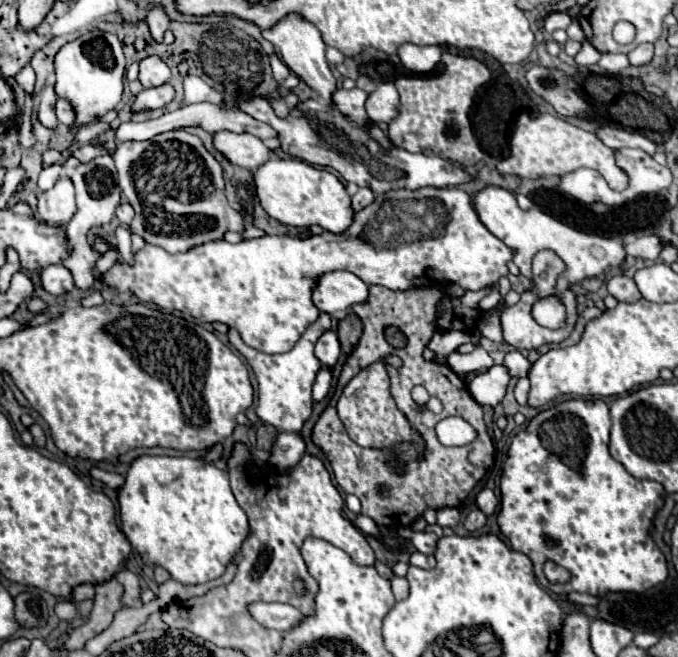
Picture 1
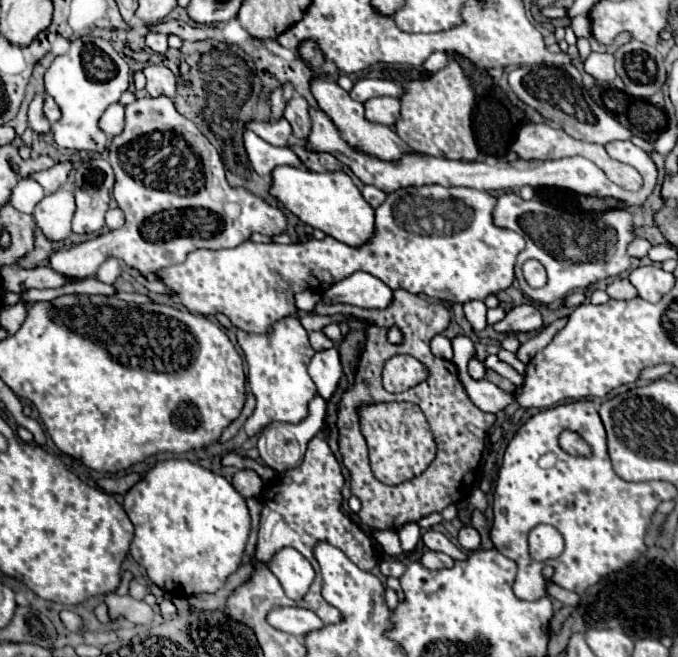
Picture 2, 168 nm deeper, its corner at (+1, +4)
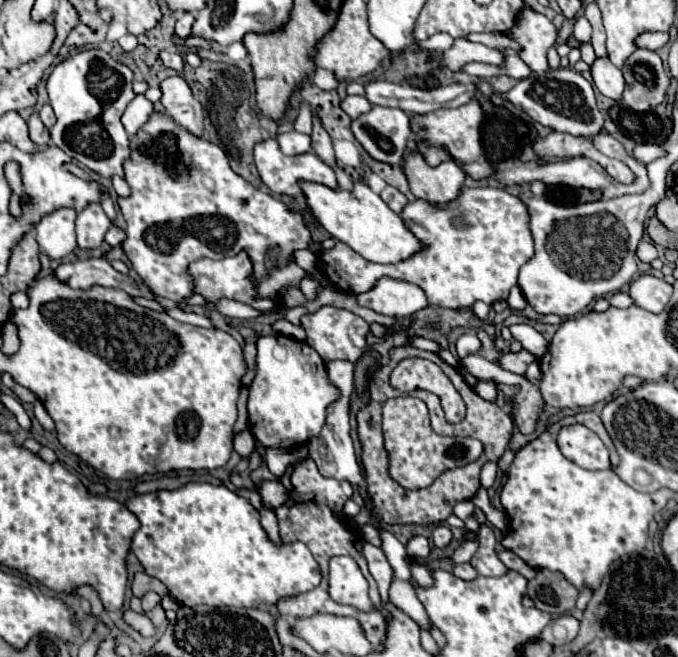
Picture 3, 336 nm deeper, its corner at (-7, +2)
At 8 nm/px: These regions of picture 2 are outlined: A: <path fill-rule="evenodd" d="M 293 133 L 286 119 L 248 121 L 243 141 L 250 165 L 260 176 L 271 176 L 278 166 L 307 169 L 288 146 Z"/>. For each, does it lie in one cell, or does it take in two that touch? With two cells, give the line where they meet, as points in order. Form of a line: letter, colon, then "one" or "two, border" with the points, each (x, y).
A: two, border (247, 129), (251, 129), (273, 145), (287, 146)

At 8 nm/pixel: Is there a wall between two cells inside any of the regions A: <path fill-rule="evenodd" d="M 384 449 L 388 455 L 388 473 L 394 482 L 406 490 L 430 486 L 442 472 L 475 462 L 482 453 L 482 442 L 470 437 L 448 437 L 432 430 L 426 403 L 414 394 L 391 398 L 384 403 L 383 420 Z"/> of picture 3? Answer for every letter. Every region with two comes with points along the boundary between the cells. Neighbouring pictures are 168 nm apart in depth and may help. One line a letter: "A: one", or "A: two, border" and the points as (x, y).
A: one

